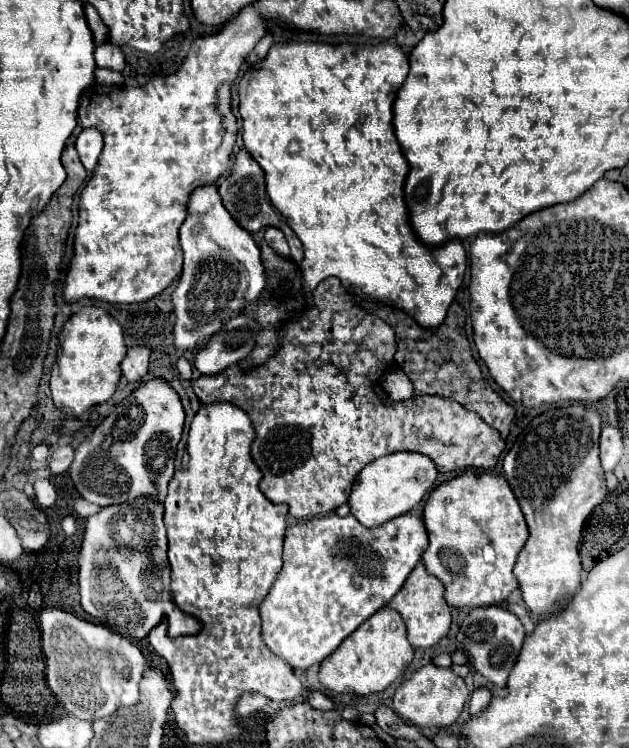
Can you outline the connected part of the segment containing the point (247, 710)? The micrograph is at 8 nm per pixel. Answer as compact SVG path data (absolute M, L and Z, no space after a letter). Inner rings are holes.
M242 693L240 699L238 699L238 703L236 703L234 713L238 717L250 717L252 713L260 711L268 701L270 699L264 697L264 695L260 695L260 693Z

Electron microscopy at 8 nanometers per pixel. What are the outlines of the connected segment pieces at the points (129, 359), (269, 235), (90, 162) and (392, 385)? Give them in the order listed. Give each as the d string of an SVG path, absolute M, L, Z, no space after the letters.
M146 345L130 347L122 361L122 375L128 381L142 379L148 373L148 361L150 361L150 347Z
M266 227L266 233L264 233L264 239L266 243L280 255L290 255L290 249L288 249L288 243L284 239L284 233L278 229L278 227Z
M84 129L76 139L76 149L80 153L82 165L92 171L98 163L98 155L102 151L102 135L96 129Z
M392 367L382 375L382 387L394 401L404 401L412 397L412 381L398 367Z

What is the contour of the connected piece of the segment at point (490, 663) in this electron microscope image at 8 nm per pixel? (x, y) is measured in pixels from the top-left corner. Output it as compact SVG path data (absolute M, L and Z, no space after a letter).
M490 605L490 607L472 609L466 615L466 619L462 621L462 625L458 629L456 641L458 641L460 649L470 657L472 667L480 675L486 675L486 679L492 681L492 685L496 685L496 687L506 687L508 673L516 663L524 637L526 637L524 627L514 613L510 613L502 605Z

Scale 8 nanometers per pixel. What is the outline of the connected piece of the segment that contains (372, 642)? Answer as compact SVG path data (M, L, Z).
M384 607L384 611L376 611L368 623L362 623L332 655L328 655L328 659L324 659L324 663L320 663L320 683L334 693L368 695L384 691L404 673L412 657L414 649L406 639L406 625L400 613Z

